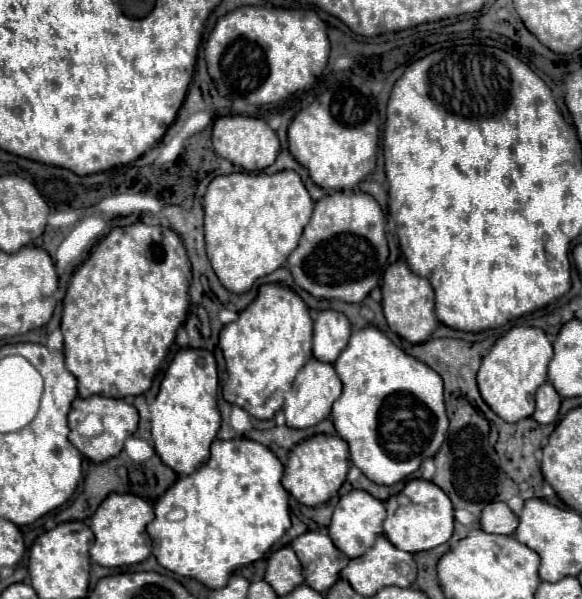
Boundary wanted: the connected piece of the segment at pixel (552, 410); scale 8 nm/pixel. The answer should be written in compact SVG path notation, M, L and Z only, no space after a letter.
M545 382L537 390L537 408L535 408L535 412L533 412L531 418L535 422L539 422L539 424L551 424L557 418L559 406L561 406L559 394L555 392L555 388L549 382Z

